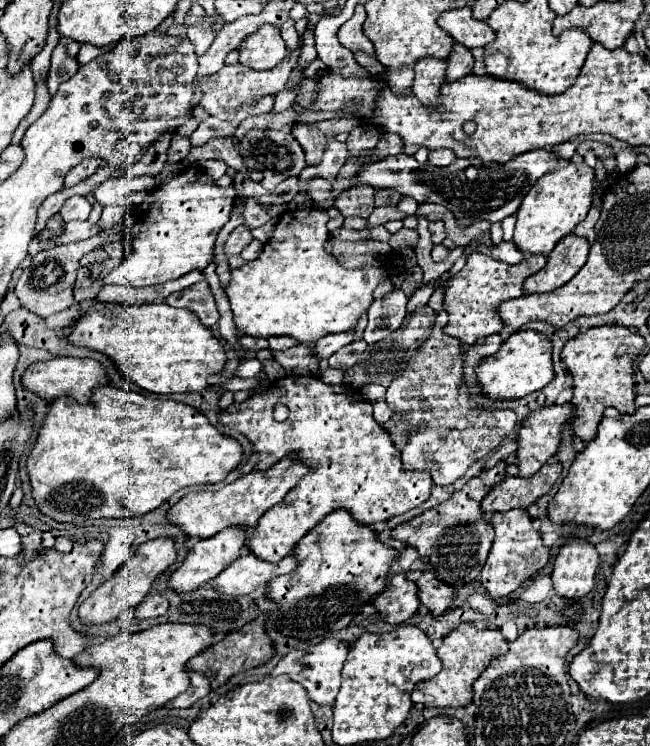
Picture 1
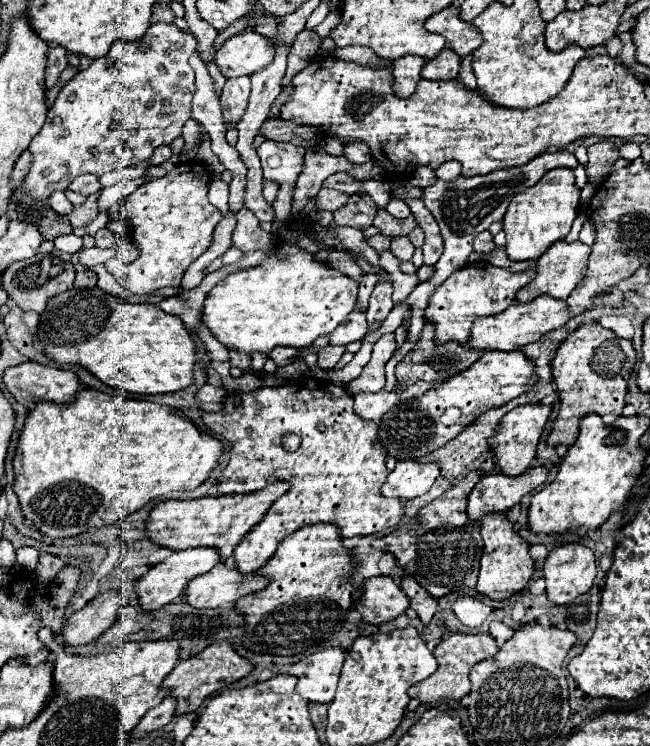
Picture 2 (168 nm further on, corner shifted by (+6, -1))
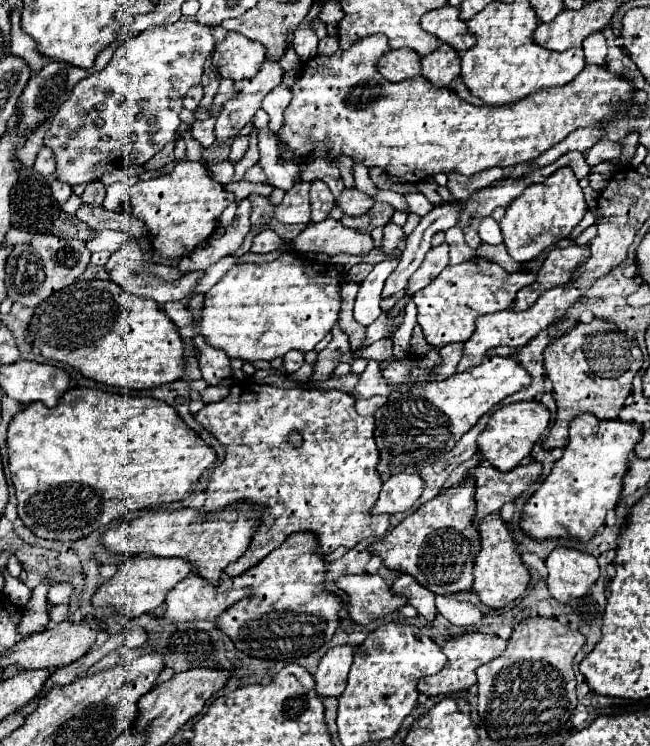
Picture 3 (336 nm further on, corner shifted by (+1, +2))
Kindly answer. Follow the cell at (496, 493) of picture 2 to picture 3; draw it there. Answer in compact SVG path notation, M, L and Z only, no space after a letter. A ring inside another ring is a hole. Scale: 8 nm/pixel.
M533 461L529 465L519 465L519 469L513 471L499 471L491 465L477 465L469 471L469 477L475 479L477 493L477 513L473 517L475 523L479 523L485 515L501 511L505 503L513 503L523 491L527 491L535 481L539 481L543 473L543 465L539 461Z

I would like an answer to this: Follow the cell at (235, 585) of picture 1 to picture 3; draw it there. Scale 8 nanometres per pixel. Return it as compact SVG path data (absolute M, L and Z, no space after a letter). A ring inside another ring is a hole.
M191 573L179 581L167 593L167 611L163 619L167 621L197 621L197 619L217 619L227 607L251 593L249 587L217 591L217 585L207 583L199 573Z

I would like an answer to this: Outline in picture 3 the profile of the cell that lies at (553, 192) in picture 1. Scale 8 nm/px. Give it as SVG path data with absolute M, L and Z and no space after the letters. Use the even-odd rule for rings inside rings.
M567 167L557 169L543 183L527 187L527 193L523 193L523 197L517 197L507 207L507 213L499 225L501 225L509 255L517 263L527 263L535 259L537 255L553 247L557 241L569 237L573 227L583 219L585 211L587 211L587 205L583 199L581 185L573 175L573 169L567 169Z

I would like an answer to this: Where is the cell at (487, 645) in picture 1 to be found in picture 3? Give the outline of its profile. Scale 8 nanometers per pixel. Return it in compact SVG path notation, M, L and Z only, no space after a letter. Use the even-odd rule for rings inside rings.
M467 633L467 635L457 635L457 637L451 637L445 647L443 647L443 653L447 655L447 665L445 669L441 669L437 675L433 677L421 677L417 681L417 687L421 693L425 695L445 695L445 693L459 693L459 691L467 691L471 685L477 683L477 677L475 677L475 671L479 665L483 663L489 663L493 661L495 657L499 657L503 651L505 651L505 645L507 641L503 641L501 637L497 635L487 635L487 633Z

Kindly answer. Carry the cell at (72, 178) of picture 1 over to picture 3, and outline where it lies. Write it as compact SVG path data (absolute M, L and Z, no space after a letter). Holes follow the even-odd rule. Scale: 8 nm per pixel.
M101 181L87 183L81 199L83 199L83 203L89 203L89 205L101 205L105 199L105 185Z

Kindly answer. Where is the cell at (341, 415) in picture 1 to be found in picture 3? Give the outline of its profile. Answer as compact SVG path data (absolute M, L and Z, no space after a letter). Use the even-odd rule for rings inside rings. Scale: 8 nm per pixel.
M245 379L237 381L223 401L205 405L199 413L195 413L195 419L205 429L209 429L227 449L223 463L209 477L203 511L217 511L235 501L251 501L267 507L263 513L265 521L255 533L249 549L235 563L227 565L225 573L229 577L241 575L249 567L257 565L263 557L277 549L291 533L297 531L315 533L319 539L321 555L329 555L341 545L351 549L363 539L381 539L387 533L391 515L371 513L371 507L375 505L381 489L381 475L377 471L379 449L373 437L375 417L361 417L355 411L353 395L343 393L339 389L281 389L275 385L259 385ZM295 429L303 433L303 445L299 449L287 443L287 435Z

